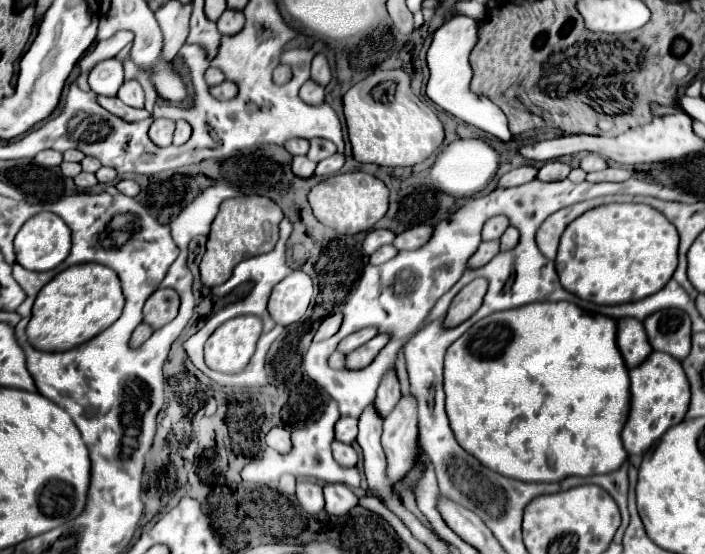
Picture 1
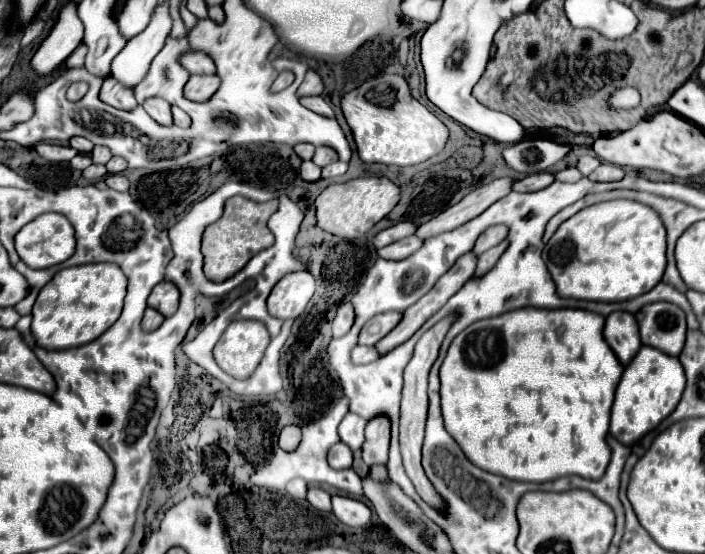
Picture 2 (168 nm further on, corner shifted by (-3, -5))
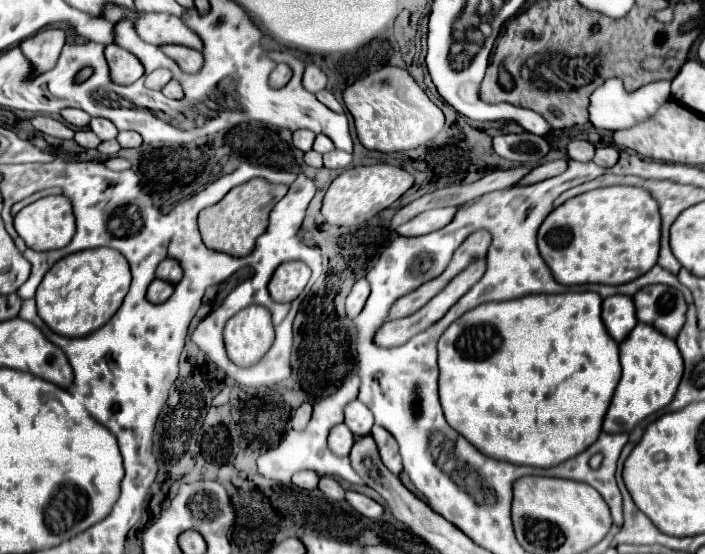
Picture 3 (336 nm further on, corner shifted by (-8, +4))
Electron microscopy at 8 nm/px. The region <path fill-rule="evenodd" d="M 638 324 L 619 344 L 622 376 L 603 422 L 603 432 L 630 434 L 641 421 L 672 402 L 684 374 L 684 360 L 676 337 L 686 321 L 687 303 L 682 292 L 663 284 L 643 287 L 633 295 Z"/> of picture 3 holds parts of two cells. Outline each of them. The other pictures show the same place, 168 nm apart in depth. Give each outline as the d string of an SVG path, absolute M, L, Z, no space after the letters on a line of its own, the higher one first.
M663 284L643 287L633 295L638 322L654 327L675 340L686 321L687 303L682 292Z
M638 322L626 340L619 344L619 348L622 376L602 426L603 432L608 434L630 434L646 417L668 406L684 374L684 360L676 340L669 339L645 323Z

